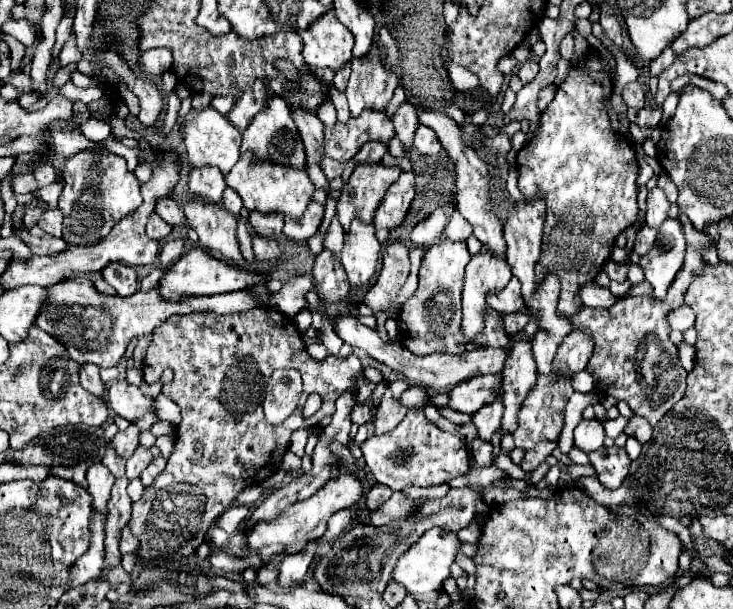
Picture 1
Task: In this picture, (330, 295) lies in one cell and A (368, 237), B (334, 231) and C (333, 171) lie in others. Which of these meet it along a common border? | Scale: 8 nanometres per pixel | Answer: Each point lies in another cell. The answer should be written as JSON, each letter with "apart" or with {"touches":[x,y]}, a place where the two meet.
{"A":{"touches":[345,274]},"B":{"touches":[332,253]},"C":"apart"}

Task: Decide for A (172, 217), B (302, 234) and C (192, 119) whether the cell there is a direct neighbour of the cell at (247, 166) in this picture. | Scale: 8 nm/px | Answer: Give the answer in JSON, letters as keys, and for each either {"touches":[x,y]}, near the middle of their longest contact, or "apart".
{"A":"apart","B":{"touches":[303,213]},"C":{"touches":[233,165]}}

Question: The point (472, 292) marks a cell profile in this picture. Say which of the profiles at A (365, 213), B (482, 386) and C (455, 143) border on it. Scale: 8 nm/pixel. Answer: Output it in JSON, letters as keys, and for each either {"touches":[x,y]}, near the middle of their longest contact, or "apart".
{"A":"apart","B":"apart","C":{"touches":[493,252]}}

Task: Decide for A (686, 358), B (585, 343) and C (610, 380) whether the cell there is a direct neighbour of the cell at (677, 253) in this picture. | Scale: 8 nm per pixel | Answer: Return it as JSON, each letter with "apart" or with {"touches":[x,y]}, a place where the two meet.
{"A":"apart","B":"apart","C":{"touches":[675,276]}}

